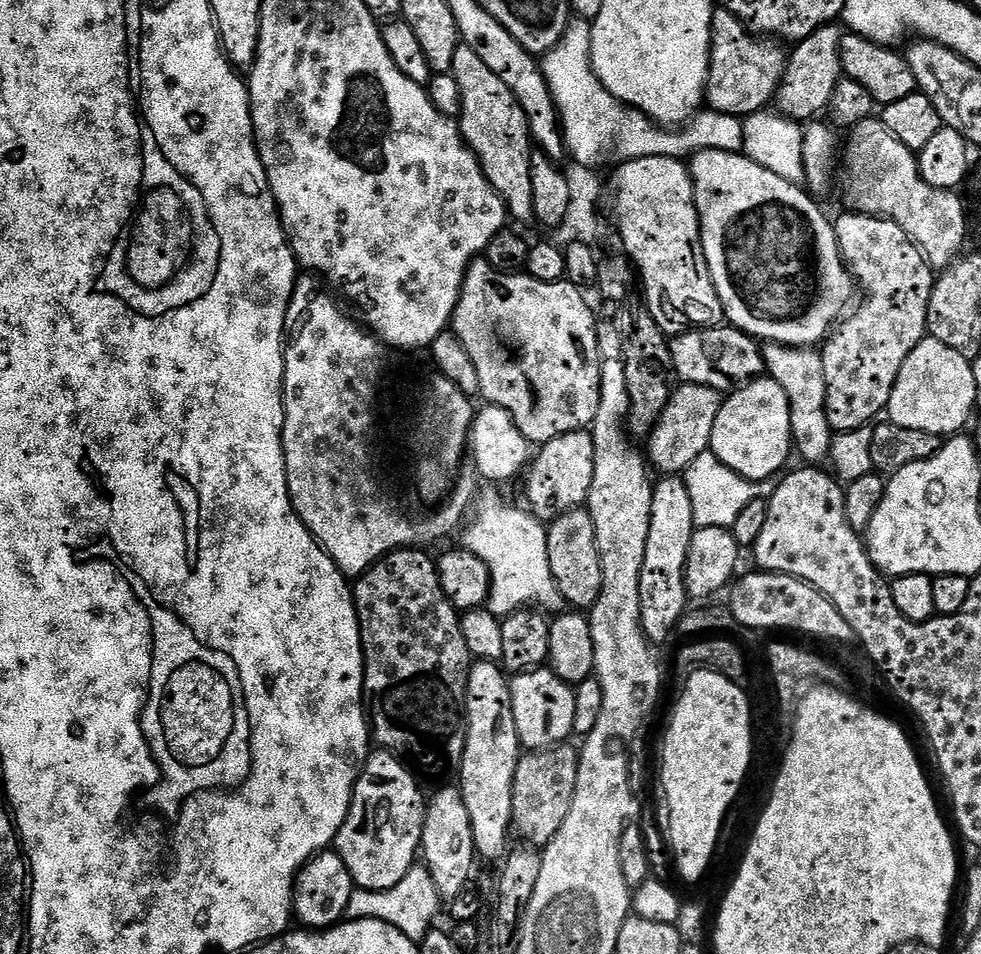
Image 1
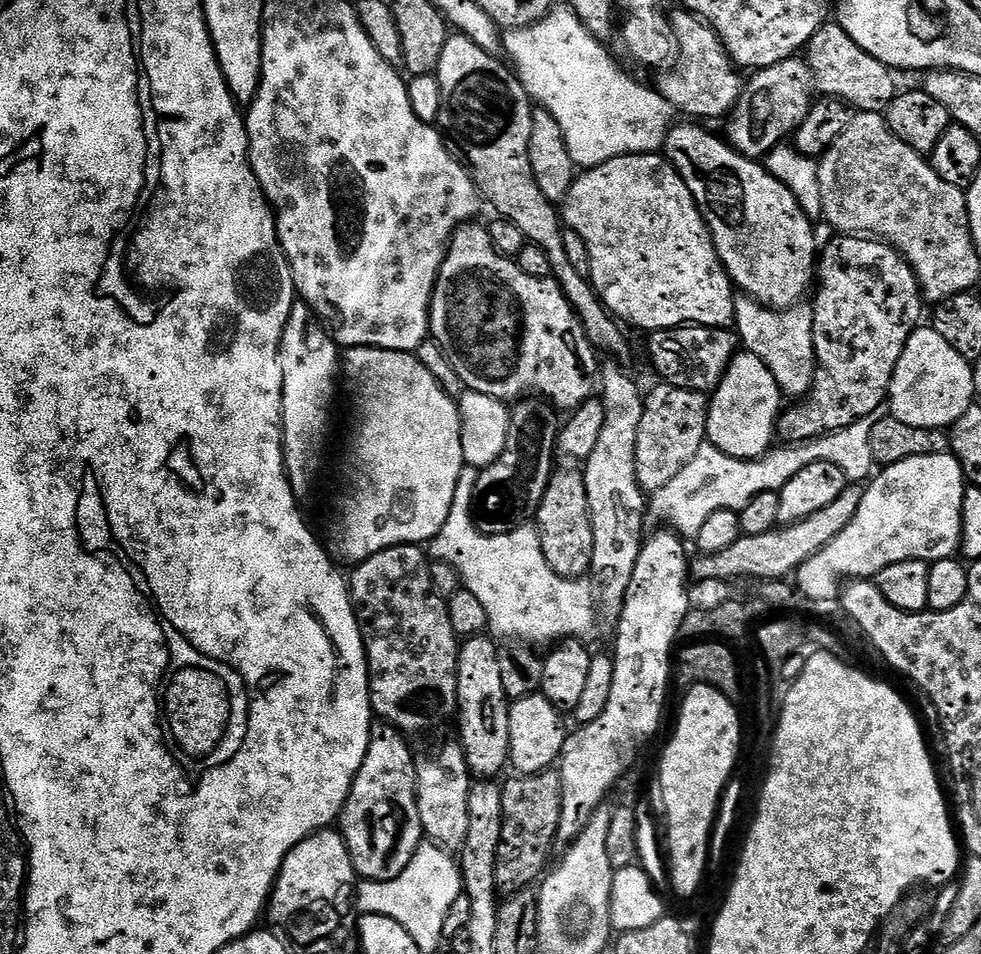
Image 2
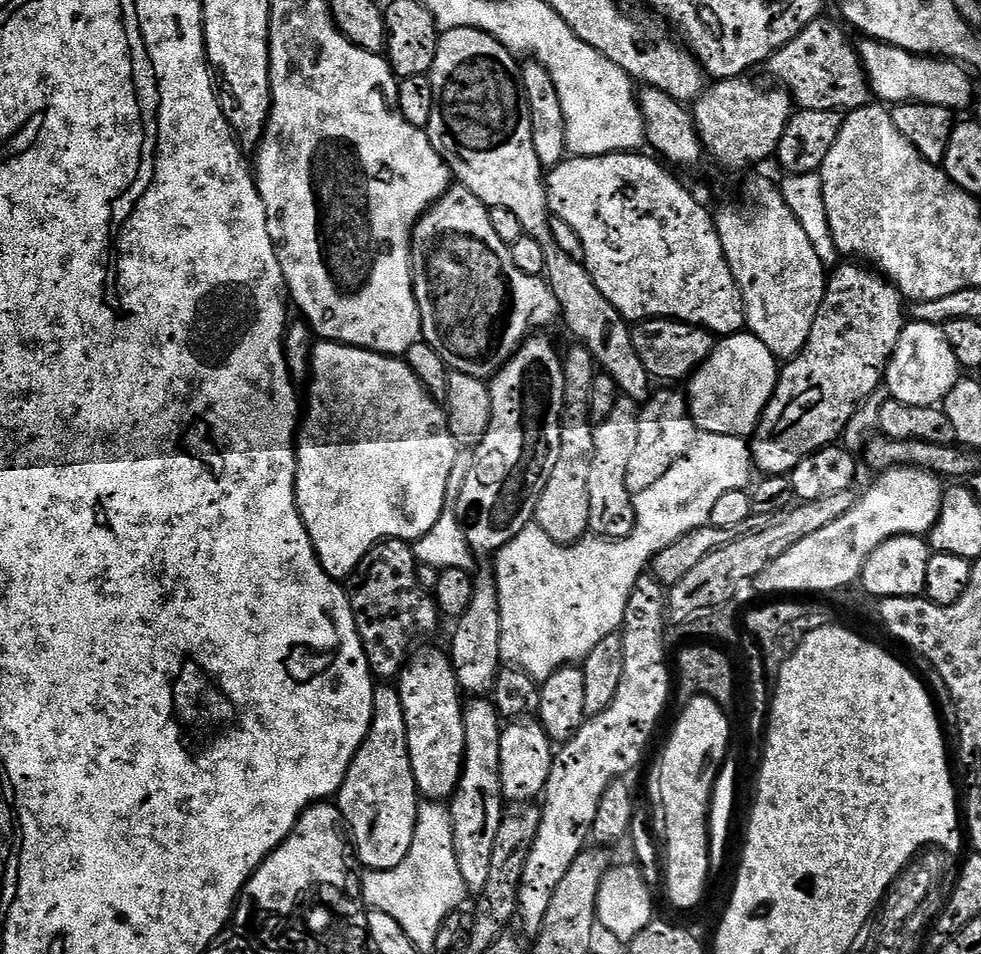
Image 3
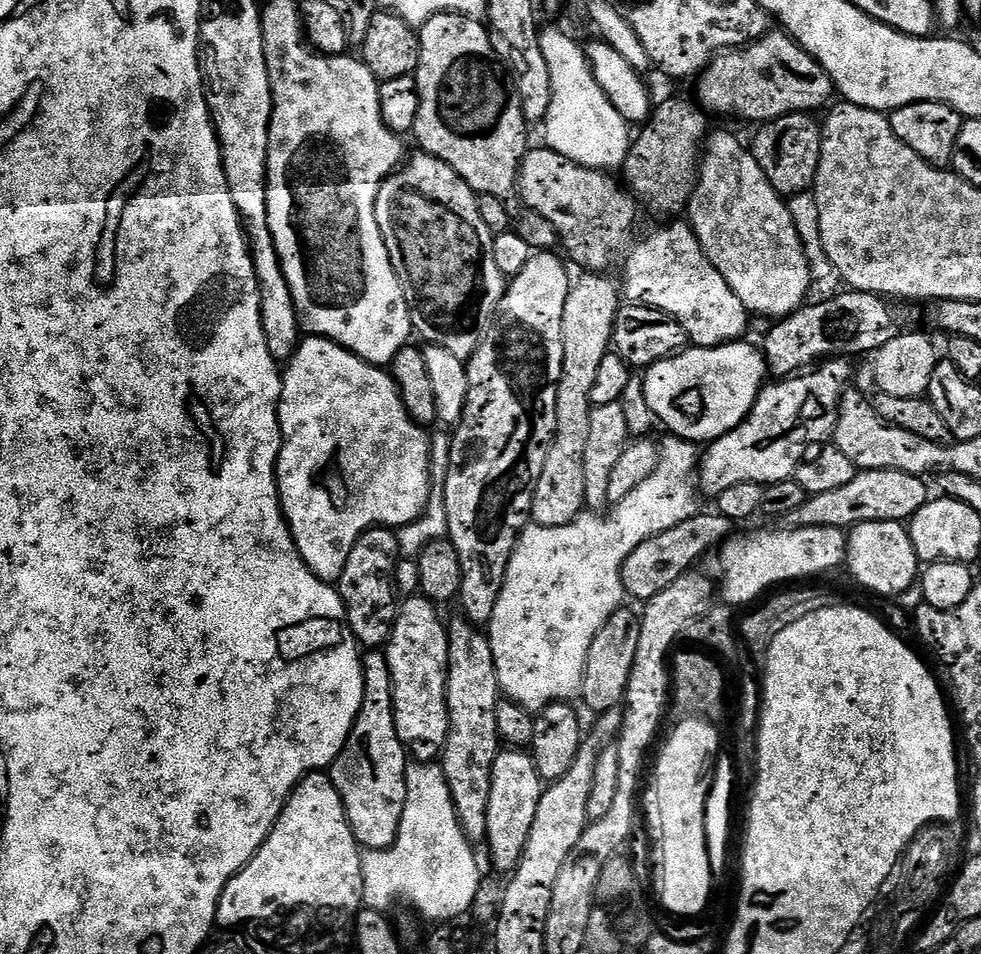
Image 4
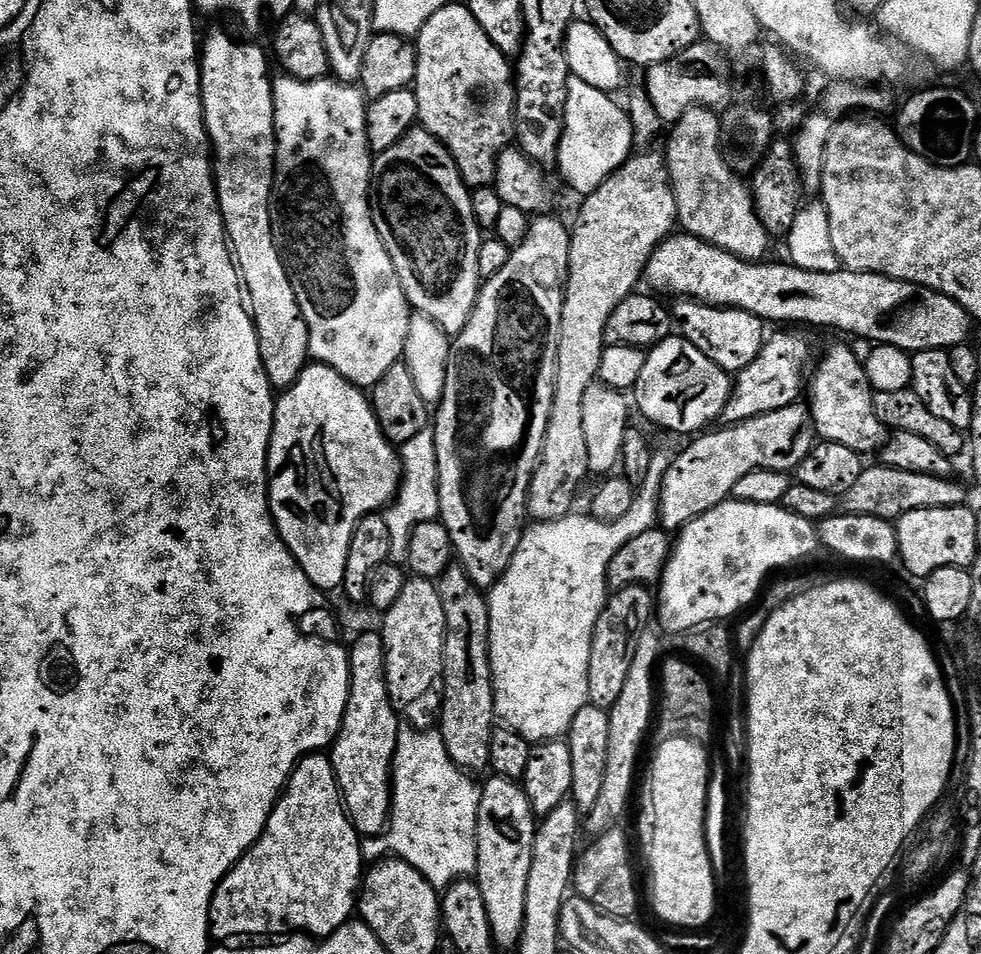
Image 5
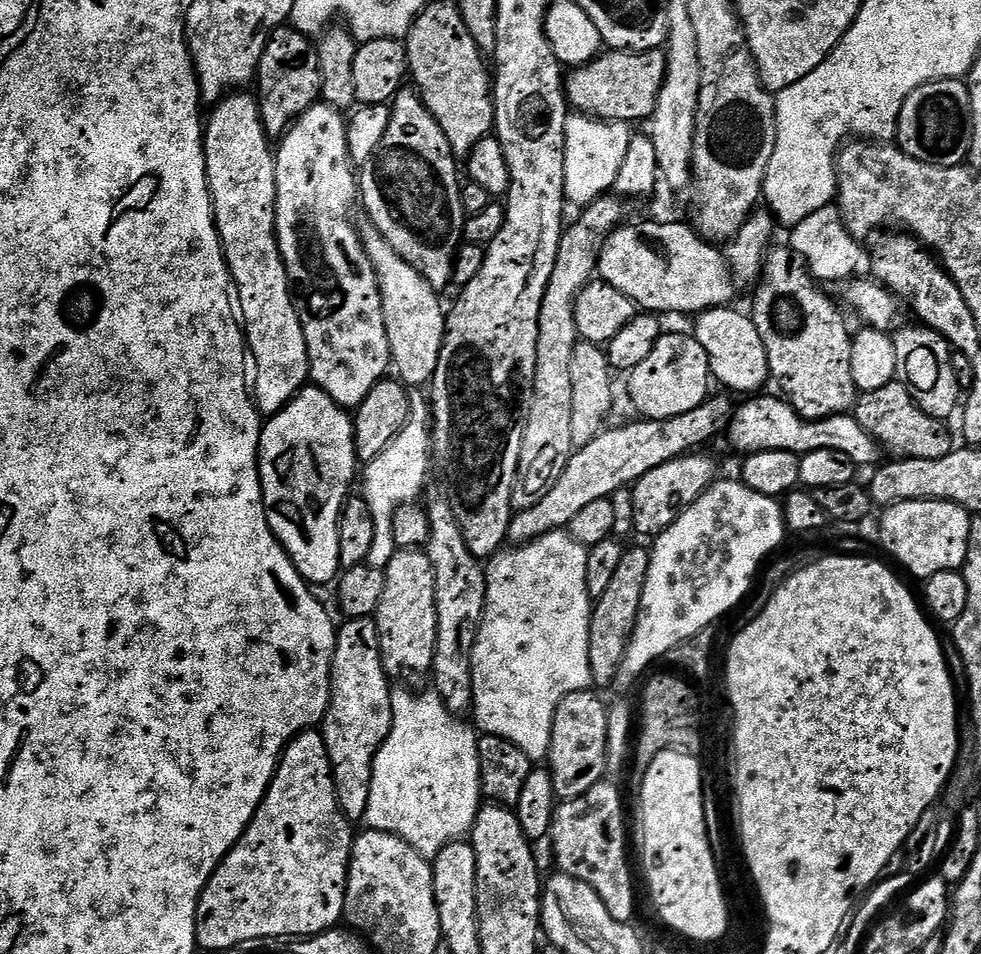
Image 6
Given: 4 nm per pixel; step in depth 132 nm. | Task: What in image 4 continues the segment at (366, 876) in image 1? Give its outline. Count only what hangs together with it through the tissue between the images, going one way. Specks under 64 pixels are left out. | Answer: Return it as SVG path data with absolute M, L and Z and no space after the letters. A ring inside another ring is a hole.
M368 650L363 653L362 663L364 666L362 706L346 738L346 746L342 746L338 758L332 764L330 775L344 803L346 818L350 822L357 844L364 850L382 850L389 848L398 838L398 826L402 822L402 810L406 802L406 774L410 756L398 738L392 705L392 675L387 655L380 650Z

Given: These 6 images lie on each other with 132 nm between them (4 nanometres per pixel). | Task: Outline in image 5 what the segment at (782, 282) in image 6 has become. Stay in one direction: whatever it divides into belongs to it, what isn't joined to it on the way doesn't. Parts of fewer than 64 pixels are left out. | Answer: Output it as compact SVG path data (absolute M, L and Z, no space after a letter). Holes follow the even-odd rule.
M844 344L834 345L833 348L821 358L820 365L818 365L817 368L815 365L814 371L810 376L810 383L806 388L806 407L812 414L812 424L816 428L817 437L819 437L821 441L829 440L830 442L838 442L838 446L850 446L850 450L854 450L855 452L861 454L867 454L867 452L872 452L872 454L879 453L880 449L883 448L886 443L886 429L884 423L882 423L882 421L878 418L878 414L874 410L874 402L872 401L873 391L874 389L870 381L868 381L868 375L864 369L861 357L856 357L855 354L852 353L851 350Z

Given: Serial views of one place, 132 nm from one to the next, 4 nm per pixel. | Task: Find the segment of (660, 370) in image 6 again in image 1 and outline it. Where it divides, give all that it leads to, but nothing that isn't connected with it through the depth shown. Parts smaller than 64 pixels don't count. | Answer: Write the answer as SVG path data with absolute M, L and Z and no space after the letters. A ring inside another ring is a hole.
M770 378L751 380L743 388L737 388L721 403L718 418L714 418L710 451L739 476L744 476L747 480L767 482L787 462L788 455L793 455L794 452L790 402L786 398L786 390L782 390L782 386L778 386L778 382Z

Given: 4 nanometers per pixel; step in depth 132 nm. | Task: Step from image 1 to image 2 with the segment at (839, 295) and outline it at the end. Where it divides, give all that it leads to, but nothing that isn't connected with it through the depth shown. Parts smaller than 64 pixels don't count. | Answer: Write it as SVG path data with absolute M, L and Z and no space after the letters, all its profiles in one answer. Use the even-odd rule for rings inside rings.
M673 123L672 129L668 131L662 155L672 163L674 170L678 170L682 182L686 182L690 194L695 198L698 210L712 234L716 252L733 285L743 295L751 296L766 308L795 308L805 299L808 287L810 292L818 272L818 244L816 248L816 236L812 233L813 221L804 215L794 194L779 184L763 163L751 156L743 156L727 139L720 137L719 140L699 123L680 123Z

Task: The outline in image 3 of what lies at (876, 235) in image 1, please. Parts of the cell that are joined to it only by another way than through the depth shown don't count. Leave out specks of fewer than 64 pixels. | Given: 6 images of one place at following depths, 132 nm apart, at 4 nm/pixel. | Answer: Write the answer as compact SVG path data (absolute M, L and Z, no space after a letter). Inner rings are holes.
M856 262L842 264L833 276L831 273L827 277L826 291L818 306L810 338L803 350L779 369L774 394L750 437L753 465L759 471L761 468L765 477L788 476L811 452L835 445L843 437L850 418L854 418L865 401L872 398L876 387L885 383L888 364L906 323L906 301L875 271Z

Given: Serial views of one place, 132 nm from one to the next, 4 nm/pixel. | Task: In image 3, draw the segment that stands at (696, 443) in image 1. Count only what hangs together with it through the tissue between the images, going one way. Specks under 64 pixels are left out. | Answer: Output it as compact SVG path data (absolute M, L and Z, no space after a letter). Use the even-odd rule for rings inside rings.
M660 390L653 391L648 401L639 409L638 440L634 452L630 454L630 466L626 466L626 490L633 498L642 494L642 490L654 486L654 482L658 482L658 478L662 478L662 474L666 474L666 470L670 470L670 466L674 466L674 462L678 462L678 458L682 458L682 454L686 454L686 450L690 450L690 446L698 438L698 429L689 410L687 401L681 393L679 396L676 392Z

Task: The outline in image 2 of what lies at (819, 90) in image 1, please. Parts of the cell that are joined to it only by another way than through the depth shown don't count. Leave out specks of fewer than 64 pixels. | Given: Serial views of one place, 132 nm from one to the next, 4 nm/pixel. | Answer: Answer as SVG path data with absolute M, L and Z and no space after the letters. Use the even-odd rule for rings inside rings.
M799 55L778 62L769 68L753 71L747 77L746 87L740 93L736 107L727 117L726 139L743 156L763 158L781 147L810 114L814 103L812 71L807 59Z

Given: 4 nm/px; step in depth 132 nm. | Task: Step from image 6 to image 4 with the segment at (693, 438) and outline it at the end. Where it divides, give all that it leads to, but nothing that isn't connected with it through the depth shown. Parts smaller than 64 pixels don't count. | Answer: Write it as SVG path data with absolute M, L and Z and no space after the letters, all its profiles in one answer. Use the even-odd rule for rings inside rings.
M844 290L841 296L836 296L833 300L824 300L821 304L809 303L807 306L799 308L791 315L779 319L768 332L768 337L762 343L764 363L767 371L772 372L776 378L791 378L805 370L811 369L817 362L831 360L833 358L853 358L852 356L864 356L875 354L880 351L886 342L898 338L906 328L904 322L908 316L900 313L898 309L891 308L889 301L882 296L876 296L872 292L854 292Z

